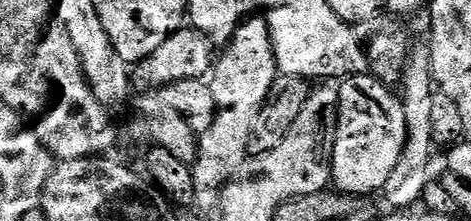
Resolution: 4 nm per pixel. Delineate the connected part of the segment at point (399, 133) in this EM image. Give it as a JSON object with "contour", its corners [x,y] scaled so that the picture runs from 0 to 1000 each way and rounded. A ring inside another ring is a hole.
{"contour":[[[732,367],[722,380],[720,407],[724,416],[724,452],[720,457],[720,493],[715,498],[715,534],[711,543],[711,606],[707,615],[707,805],[703,814],[705,842],[718,864],[730,864],[732,878],[752,891],[783,891],[794,873],[790,864],[811,860],[817,846],[822,801],[830,801],[830,765],[839,765],[839,747],[847,747],[847,710],[860,683],[860,652],[868,606],[868,575],[860,561],[860,471],[843,457],[834,484],[834,538],[817,507],[817,484],[809,466],[798,466],[783,430],[773,430],[762,398],[756,394],[756,371]]]}

